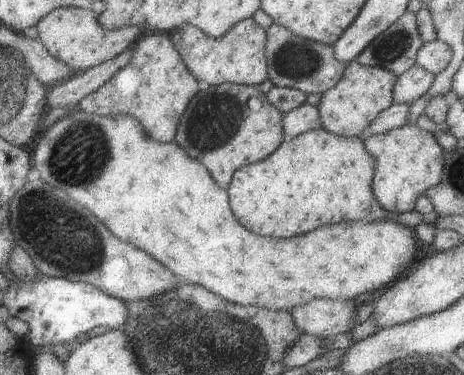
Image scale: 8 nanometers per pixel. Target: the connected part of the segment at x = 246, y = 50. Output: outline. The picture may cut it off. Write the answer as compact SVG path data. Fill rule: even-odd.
M251 17L236 22L220 37L207 36L190 24L182 24L169 33L169 37L187 70L197 80L204 80L209 85L259 85L268 78L264 47L266 29L261 28Z

